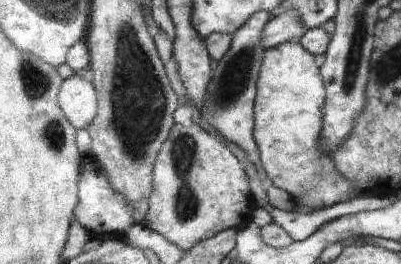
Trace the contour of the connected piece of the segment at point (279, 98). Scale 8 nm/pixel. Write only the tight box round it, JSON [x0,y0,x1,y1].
[255,42,357,207]

